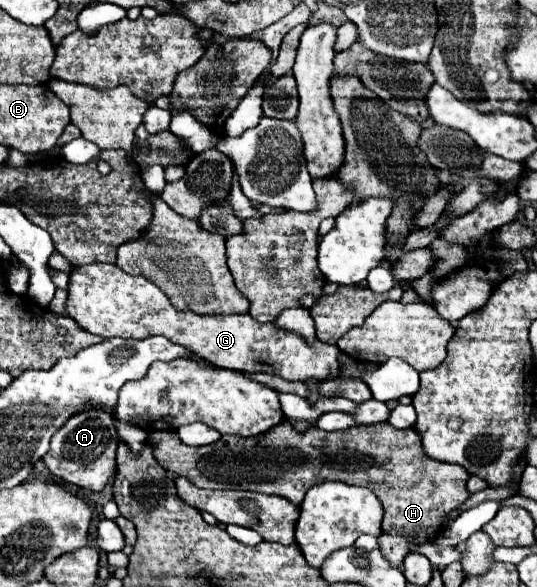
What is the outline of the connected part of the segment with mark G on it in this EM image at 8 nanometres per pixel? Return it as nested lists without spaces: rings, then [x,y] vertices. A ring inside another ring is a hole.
[[[90,263],[72,269],[66,311],[82,329],[94,335],[124,339],[164,335],[166,339],[192,349],[198,357],[216,367],[274,373],[288,381],[304,381],[310,377],[332,379],[338,375],[336,355],[340,349],[336,345],[322,341],[310,345],[300,335],[274,329],[272,323],[258,323],[250,315],[202,317],[196,313],[192,315],[192,311],[176,311],[170,299],[154,283],[144,277],[128,275],[110,263]]]

